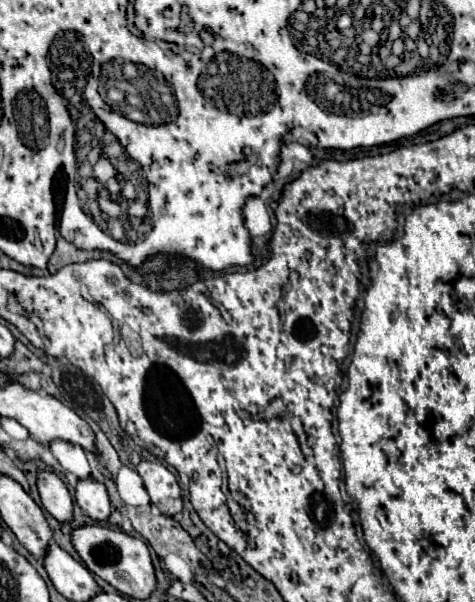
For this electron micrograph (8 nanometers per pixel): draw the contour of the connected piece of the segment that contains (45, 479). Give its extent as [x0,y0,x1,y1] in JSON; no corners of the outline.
[38,472,74,524]

